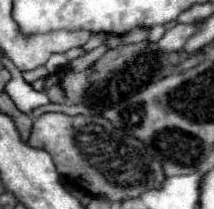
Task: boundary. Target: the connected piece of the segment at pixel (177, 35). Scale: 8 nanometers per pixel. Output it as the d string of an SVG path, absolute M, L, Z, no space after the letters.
M175 24L171 30L167 30L165 34L163 34L163 38L157 42L157 46L159 46L159 50L161 52L177 52L177 50L181 50L183 48L183 42L191 36L191 34L195 34L195 26L197 24Z

